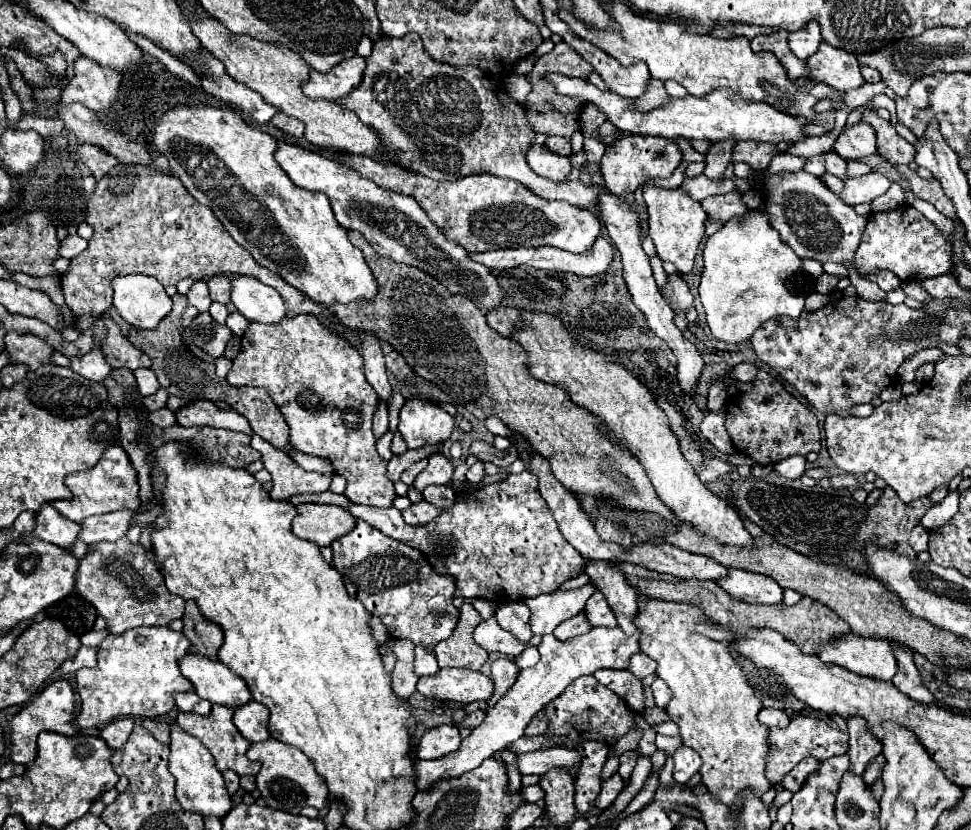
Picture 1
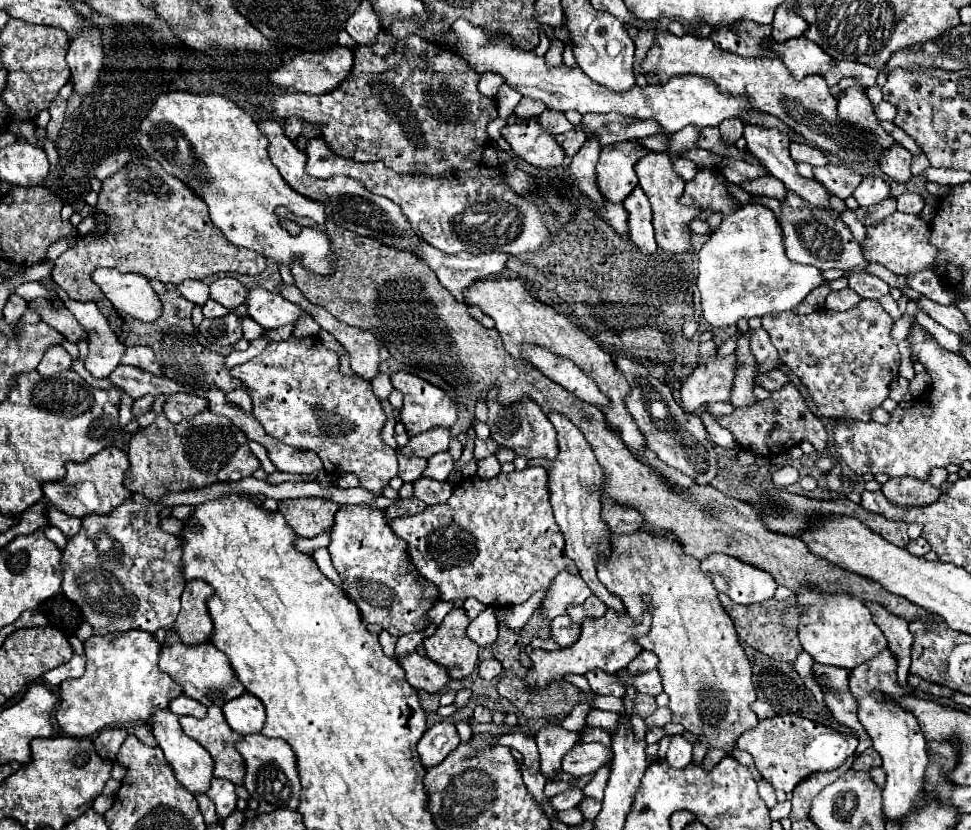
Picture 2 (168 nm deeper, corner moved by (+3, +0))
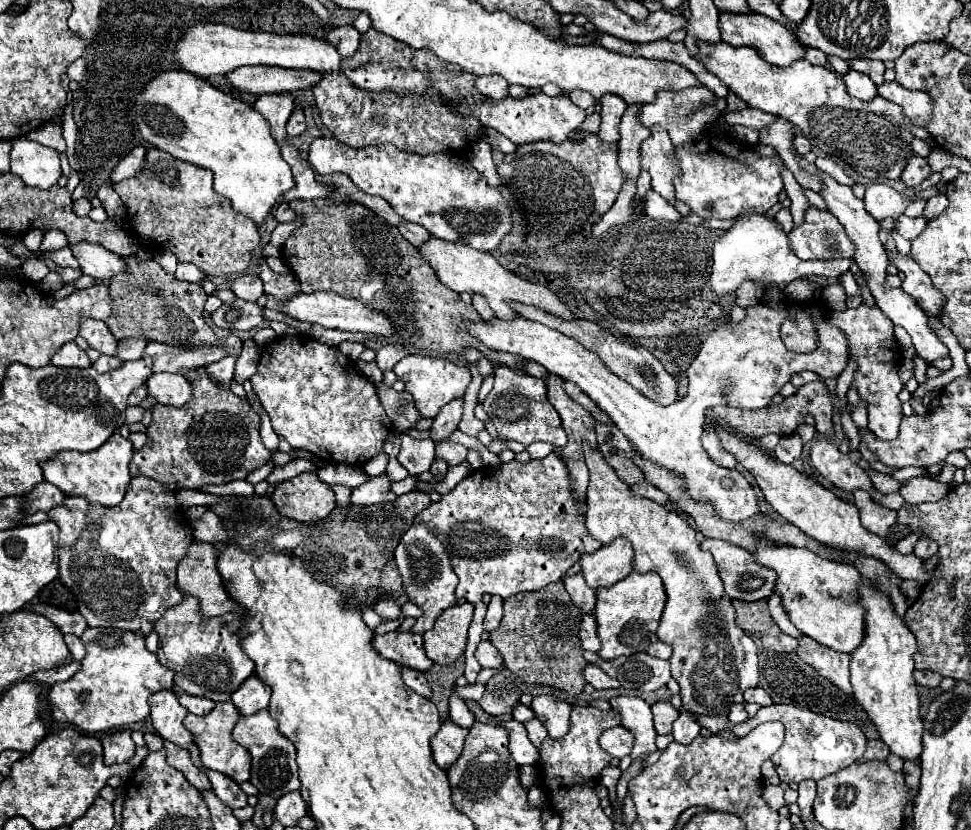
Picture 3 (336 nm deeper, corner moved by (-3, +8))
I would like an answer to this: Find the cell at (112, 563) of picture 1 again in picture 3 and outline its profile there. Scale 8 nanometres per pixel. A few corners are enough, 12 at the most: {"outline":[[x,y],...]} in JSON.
{"outline":[[175,493],[67,497],[59,579],[89,627],[149,635],[183,601]]}

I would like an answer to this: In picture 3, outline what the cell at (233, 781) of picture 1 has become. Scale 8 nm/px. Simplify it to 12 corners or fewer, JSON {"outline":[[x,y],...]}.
{"outline":[[219,771],[207,773],[213,793],[229,809],[245,807],[247,795]]}

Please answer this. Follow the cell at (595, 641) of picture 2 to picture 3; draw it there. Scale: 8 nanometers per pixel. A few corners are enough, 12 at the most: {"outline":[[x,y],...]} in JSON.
{"outline":[[657,573],[597,589],[597,655],[613,661],[657,641]]}

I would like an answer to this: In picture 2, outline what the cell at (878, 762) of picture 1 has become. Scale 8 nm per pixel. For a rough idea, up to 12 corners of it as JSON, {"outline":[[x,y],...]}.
{"outline":[[873,747],[857,755],[851,769],[869,771],[881,765]]}

